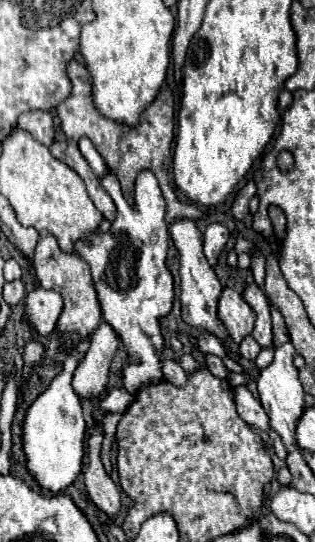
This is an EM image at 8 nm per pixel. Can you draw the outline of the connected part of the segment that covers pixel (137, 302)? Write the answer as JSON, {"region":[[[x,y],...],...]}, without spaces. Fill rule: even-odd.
{"region":[[[148,170],[140,172],[136,178],[134,206],[128,206],[126,198],[122,196],[120,182],[112,172],[108,172],[100,182],[116,204],[116,220],[108,234],[92,234],[90,244],[78,242],[76,252],[90,264],[104,320],[116,330],[124,348],[128,350],[128,366],[122,372],[122,382],[130,394],[136,394],[140,388],[164,378],[160,372],[160,352],[164,348],[164,338],[160,334],[158,318],[170,312],[174,300],[174,282],[166,268],[166,206],[158,180]]]}

